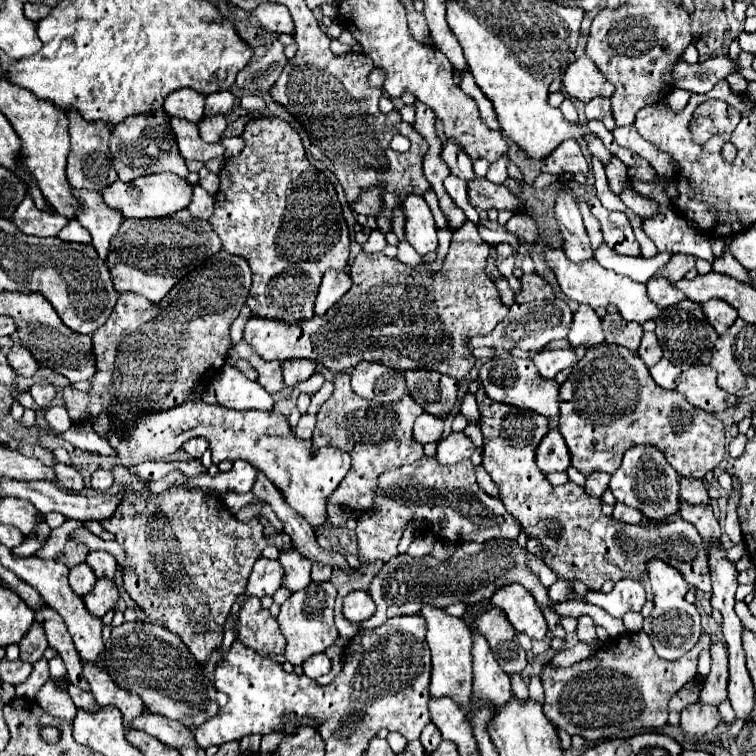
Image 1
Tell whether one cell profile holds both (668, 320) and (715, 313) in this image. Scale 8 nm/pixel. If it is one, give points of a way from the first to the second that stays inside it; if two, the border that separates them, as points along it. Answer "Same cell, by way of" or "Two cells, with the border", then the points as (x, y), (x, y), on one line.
Two cells, with the border (701, 305), (702, 312), (706, 315), (706, 320), (708, 320), (710, 326), (719, 335)

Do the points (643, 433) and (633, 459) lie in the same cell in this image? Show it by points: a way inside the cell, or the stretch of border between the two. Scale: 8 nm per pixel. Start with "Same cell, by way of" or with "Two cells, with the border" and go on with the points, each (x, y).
Two cells, with the border (611, 475), (620, 468), (624, 454), (630, 448), (647, 446), (657, 448), (657, 451), (662, 452), (668, 464), (678, 472), (679, 477)

